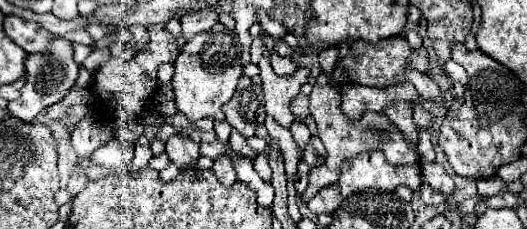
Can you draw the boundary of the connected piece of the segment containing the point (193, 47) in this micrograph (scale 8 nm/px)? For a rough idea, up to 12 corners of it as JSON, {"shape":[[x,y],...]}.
{"shape":[[217,24],[185,44],[171,84],[191,124],[225,120],[241,46]]}

